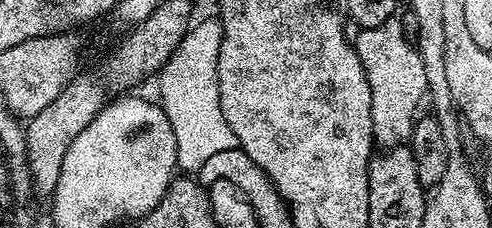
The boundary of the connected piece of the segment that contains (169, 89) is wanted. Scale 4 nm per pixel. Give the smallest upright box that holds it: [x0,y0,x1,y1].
[157,18,237,173]

